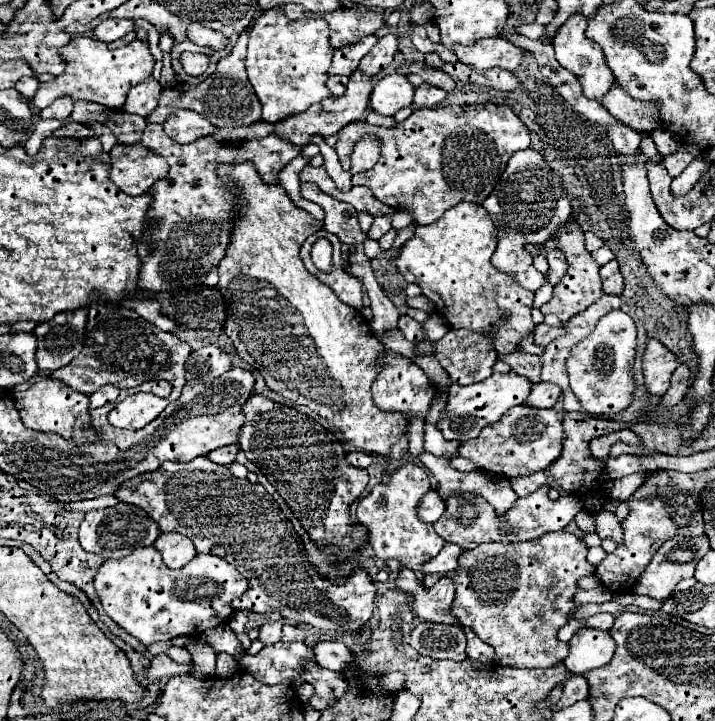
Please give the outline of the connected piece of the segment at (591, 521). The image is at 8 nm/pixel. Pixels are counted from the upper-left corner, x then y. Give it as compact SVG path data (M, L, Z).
M580 511L576 517L574 517L574 521L576 521L576 525L578 525L578 529L582 531L582 533L588 533L595 530L595 518L593 516L588 516L586 511Z

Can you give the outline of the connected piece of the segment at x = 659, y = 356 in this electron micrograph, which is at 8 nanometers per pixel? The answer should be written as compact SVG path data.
M650 339L642 363L644 363L644 377L648 391L654 395L664 395L668 391L672 373L680 365L680 359L660 341Z

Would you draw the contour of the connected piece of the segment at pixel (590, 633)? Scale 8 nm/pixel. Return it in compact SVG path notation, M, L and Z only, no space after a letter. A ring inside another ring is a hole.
M582 627L576 635L568 641L570 653L564 659L564 665L570 673L584 675L590 669L606 665L614 655L614 639L608 631Z

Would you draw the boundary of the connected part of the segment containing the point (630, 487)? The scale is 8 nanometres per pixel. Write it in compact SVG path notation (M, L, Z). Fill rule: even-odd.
M644 473L642 477L622 477L622 479L616 479L616 481L612 481L612 485L608 489L608 495L612 499L616 499L616 501L626 501L646 481L648 475L652 475L652 473Z

